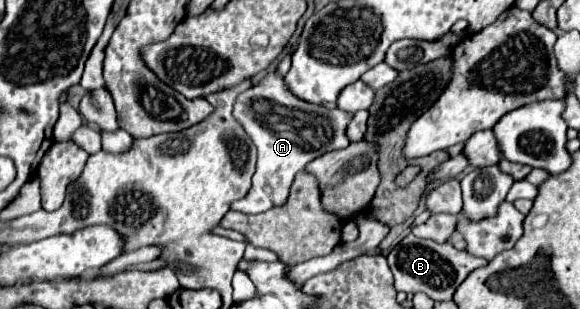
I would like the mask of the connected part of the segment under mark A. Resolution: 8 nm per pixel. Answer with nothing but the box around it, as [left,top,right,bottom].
[232,73,352,213]

